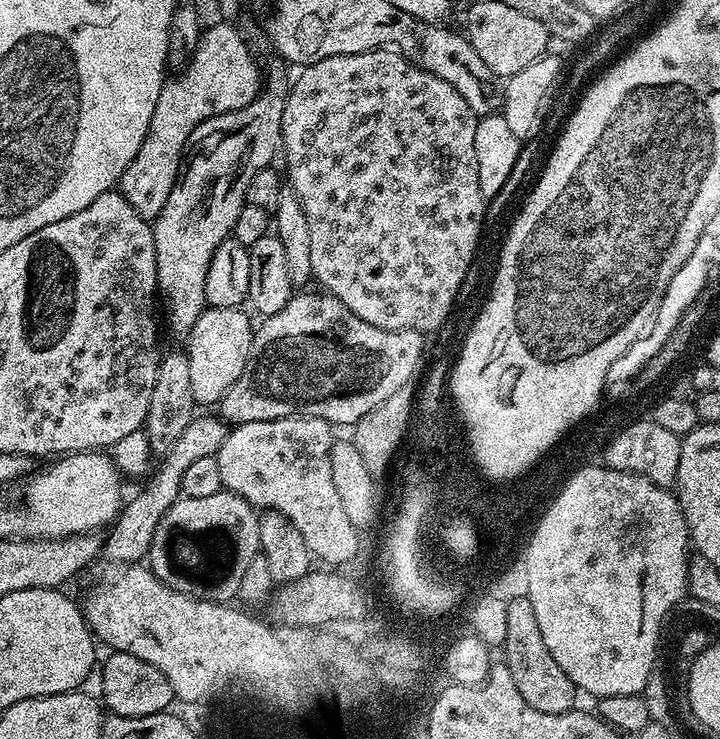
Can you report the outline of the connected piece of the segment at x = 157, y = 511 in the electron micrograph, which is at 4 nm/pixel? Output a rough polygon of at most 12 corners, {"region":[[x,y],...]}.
{"region":[[190,422],[148,489],[123,505],[103,559],[147,557],[158,522],[182,495],[184,472],[215,456],[229,425]]}

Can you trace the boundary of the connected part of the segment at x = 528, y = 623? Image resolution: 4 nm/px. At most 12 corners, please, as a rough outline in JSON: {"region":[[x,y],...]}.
{"region":[[528,600],[510,602],[502,662],[542,714],[573,711],[578,690],[550,658]]}

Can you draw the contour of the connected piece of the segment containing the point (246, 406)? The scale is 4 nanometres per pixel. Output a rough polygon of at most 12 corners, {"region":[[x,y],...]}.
{"region":[[320,290],[253,331],[229,425],[352,426],[413,383],[425,337]]}

